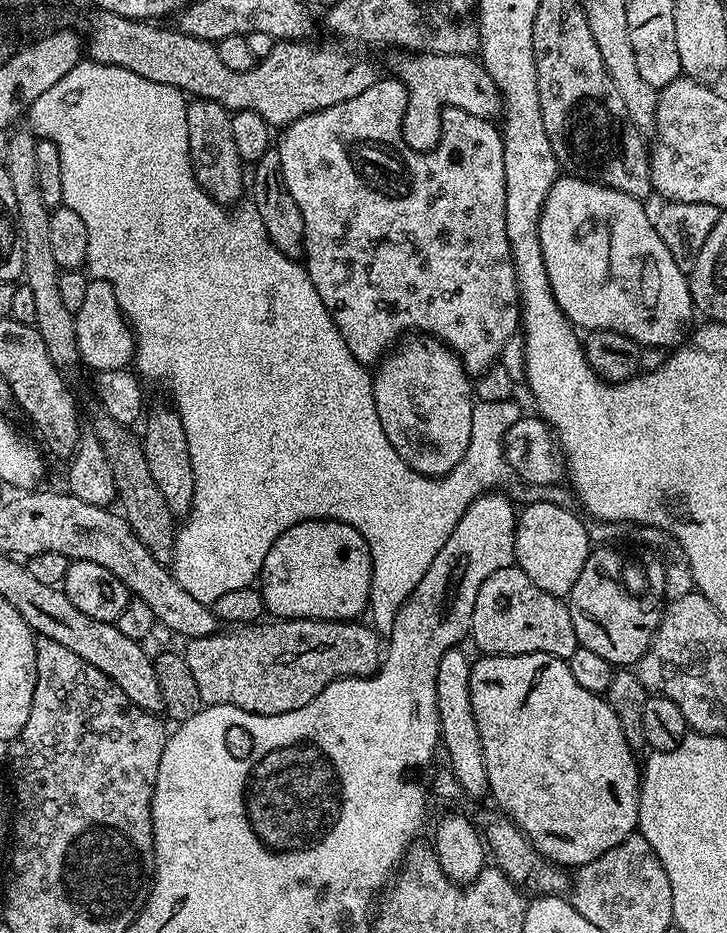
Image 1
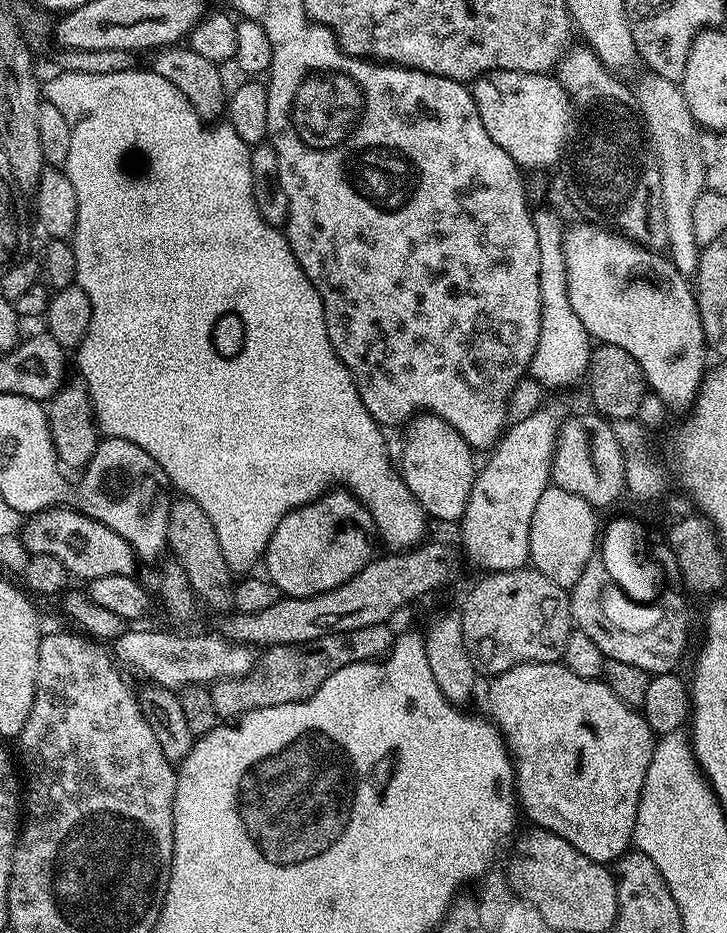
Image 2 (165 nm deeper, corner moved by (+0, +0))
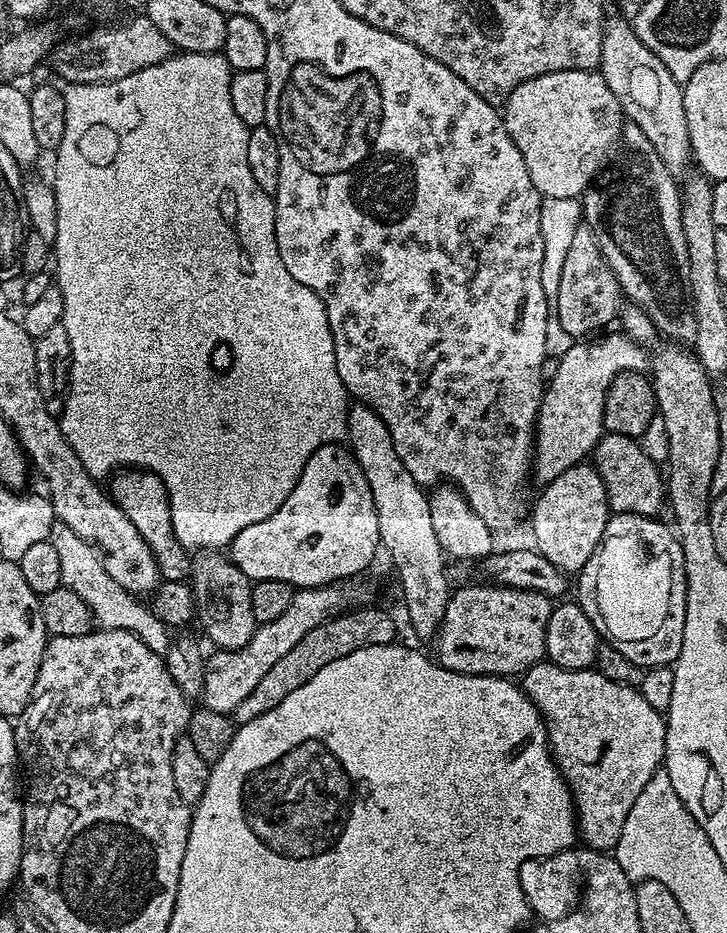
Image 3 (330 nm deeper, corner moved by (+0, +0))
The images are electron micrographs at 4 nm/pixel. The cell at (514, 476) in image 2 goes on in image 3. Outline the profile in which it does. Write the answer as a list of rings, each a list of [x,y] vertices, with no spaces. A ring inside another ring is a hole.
[[[617,330],[617,332],[609,331],[607,334],[597,335],[595,338],[584,338],[579,342],[574,343],[570,346],[570,350],[566,351],[559,357],[558,362],[558,374],[555,375],[554,380],[546,384],[544,390],[544,397],[540,403],[540,414],[536,419],[536,435],[534,437],[534,461],[533,461],[533,475],[536,481],[539,481],[541,485],[549,484],[554,478],[558,478],[559,474],[565,473],[570,466],[574,466],[581,463],[590,453],[595,451],[597,442],[604,434],[604,403],[606,402],[606,390],[610,390],[610,382],[614,382],[614,378],[619,372],[642,372],[647,373],[650,368],[650,356],[646,351],[645,345],[640,344],[637,340],[631,340],[627,334],[623,331]]]

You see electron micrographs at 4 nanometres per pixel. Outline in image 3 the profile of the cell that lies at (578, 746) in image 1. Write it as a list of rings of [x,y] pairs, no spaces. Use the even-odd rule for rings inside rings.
[[[541,662],[523,673],[522,687],[525,694],[530,698],[530,702],[534,702],[534,706],[540,712],[544,725],[548,727],[548,746],[555,759],[556,769],[564,775],[568,789],[572,792],[579,839],[589,849],[596,852],[611,853],[615,849],[618,838],[622,838],[622,825],[626,822],[626,814],[630,814],[630,806],[634,806],[638,794],[642,794],[642,786],[646,786],[646,782],[650,782],[650,778],[664,763],[664,747],[666,746],[666,730],[668,729],[665,717],[658,710],[654,710],[654,706],[650,706],[650,702],[646,702],[646,698],[642,698],[639,688],[631,688],[628,684],[610,682],[610,678],[606,678],[602,673],[592,668],[566,670],[551,662]]]

